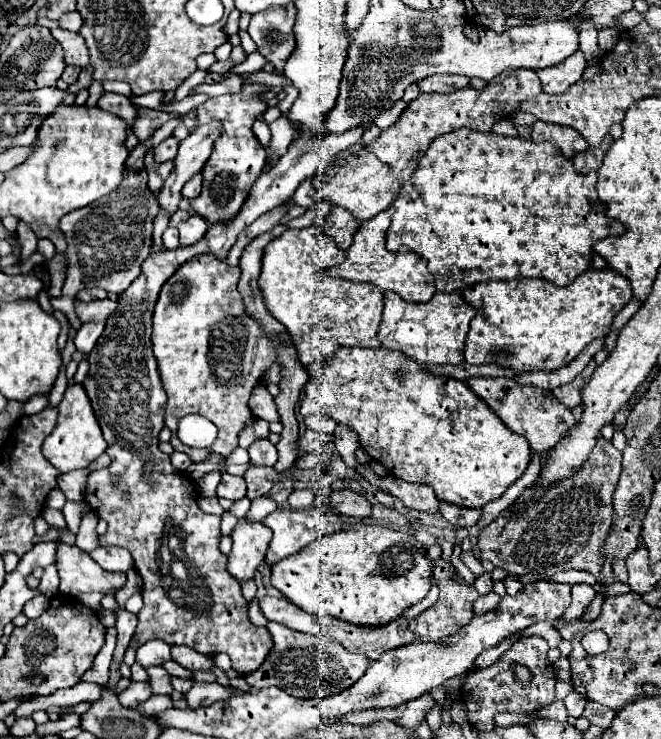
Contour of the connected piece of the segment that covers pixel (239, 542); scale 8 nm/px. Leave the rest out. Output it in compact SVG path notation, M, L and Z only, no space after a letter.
M241 519L235 525L231 539L233 549L229 553L227 569L235 579L245 581L255 575L255 569L265 559L267 545L271 541L271 531L261 521Z

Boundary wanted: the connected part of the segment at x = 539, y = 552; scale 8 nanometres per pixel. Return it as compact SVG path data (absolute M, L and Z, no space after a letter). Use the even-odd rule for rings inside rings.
M599 435L585 467L581 467L573 479L561 479L561 483L549 487L545 499L537 499L537 503L521 503L525 495L533 495L533 485L527 487L513 509L501 511L501 515L481 531L477 541L481 559L491 561L511 575L553 575L565 569L585 569L597 577L603 559L599 549L611 527L611 497L619 473L621 451L617 451L609 439Z

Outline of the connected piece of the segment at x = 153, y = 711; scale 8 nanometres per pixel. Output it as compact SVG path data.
M151 695L151 699L141 703L141 707L133 707L133 709L141 711L143 715L157 715L157 713L169 709L169 707L173 707L169 695Z

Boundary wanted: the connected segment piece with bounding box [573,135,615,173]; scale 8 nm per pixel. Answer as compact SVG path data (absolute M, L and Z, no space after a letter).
M605 135L605 139L597 145L597 147L589 147L587 151L583 151L581 155L573 157L573 165L579 173L589 173L589 171L597 171L601 167L601 161L607 153L607 149L613 145L613 137Z

